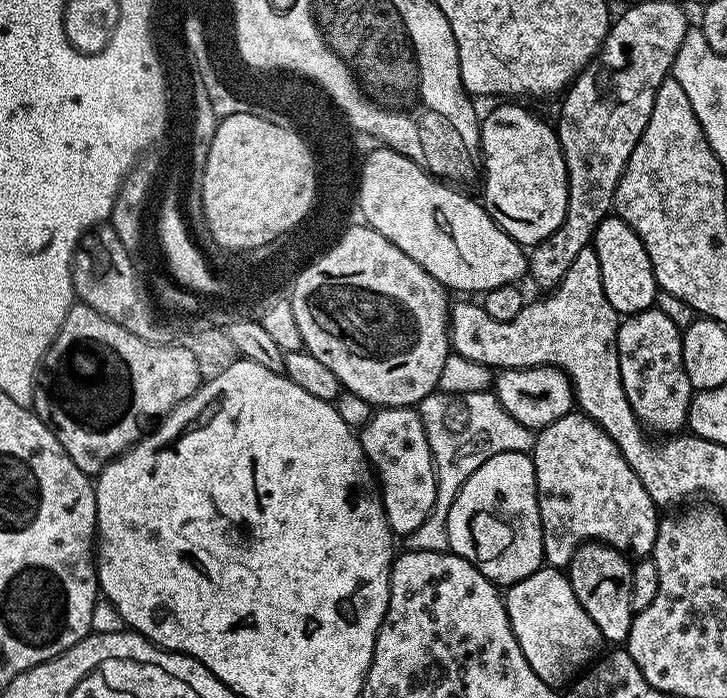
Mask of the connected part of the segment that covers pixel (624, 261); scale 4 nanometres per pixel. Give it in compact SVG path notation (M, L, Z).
M609 214L598 226L590 246L598 254L598 266L602 266L602 290L617 314L627 318L655 305L658 289L650 266L650 254L646 254L642 238L634 234L623 218Z

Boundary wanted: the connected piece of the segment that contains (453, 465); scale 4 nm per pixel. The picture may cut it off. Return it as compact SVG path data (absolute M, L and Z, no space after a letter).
M437 390L420 400L418 411L430 442L432 460L436 463L436 505L426 522L406 537L406 544L413 552L447 552L450 506L458 490L462 490L466 478L470 478L482 462L494 458L494 454L531 453L536 445L536 432L510 418L510 414L506 414L496 401L495 391L492 390L474 394L450 394Z

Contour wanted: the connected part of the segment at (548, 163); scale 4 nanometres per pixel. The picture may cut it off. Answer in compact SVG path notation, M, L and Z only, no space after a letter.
M500 102L480 122L485 210L503 232L522 246L535 246L562 222L568 201L566 162L555 127L527 112L520 102Z

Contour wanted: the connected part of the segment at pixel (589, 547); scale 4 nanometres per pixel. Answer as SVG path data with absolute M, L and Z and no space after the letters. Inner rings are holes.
M589 542L584 544L574 554L568 563L566 575L574 590L574 598L590 614L594 626L602 634L609 645L620 646L628 639L628 631L632 625L632 570L634 564L625 553L609 544Z

